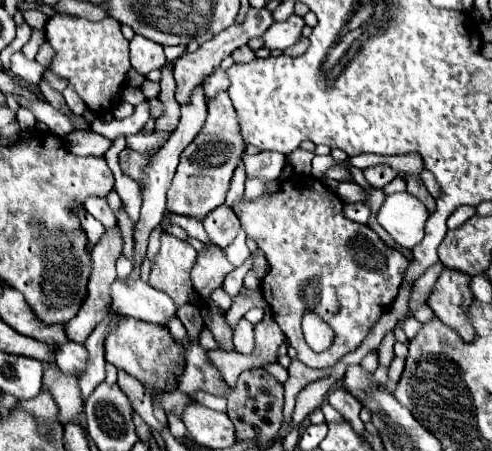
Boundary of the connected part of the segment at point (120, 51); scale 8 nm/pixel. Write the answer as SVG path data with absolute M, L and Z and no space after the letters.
M53 16L47 20L47 26L45 26L47 42L55 50L55 56L53 56L53 62L49 68L57 76L65 78L67 88L77 92L79 98L87 104L87 108L91 108L97 114L111 112L121 102L123 88L127 86L127 72L131 70L129 42L123 38L119 28L121 28L121 24L117 20L113 20L111 16L105 16L105 20L99 20L99 22L85 20L85 18L71 18L71 16Z

